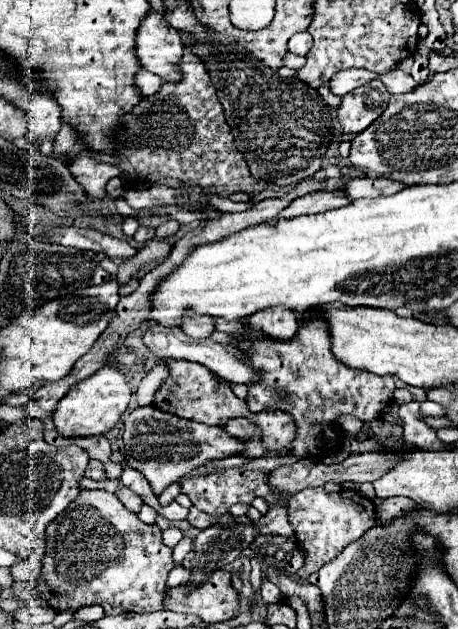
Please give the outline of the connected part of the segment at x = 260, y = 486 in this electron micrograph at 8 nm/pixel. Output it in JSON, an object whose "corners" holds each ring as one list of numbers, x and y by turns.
{"corners":[[230,468,230,470,206,474,206,476,184,476,182,478,182,492,192,500,192,504,196,508,204,510,206,514,218,516,228,513,230,506,236,504,236,502,252,504,252,500,256,496,262,496,268,504,274,504,274,496,272,496,270,486,266,484,266,478,264,476,266,476,264,470,240,472,238,468]]}

